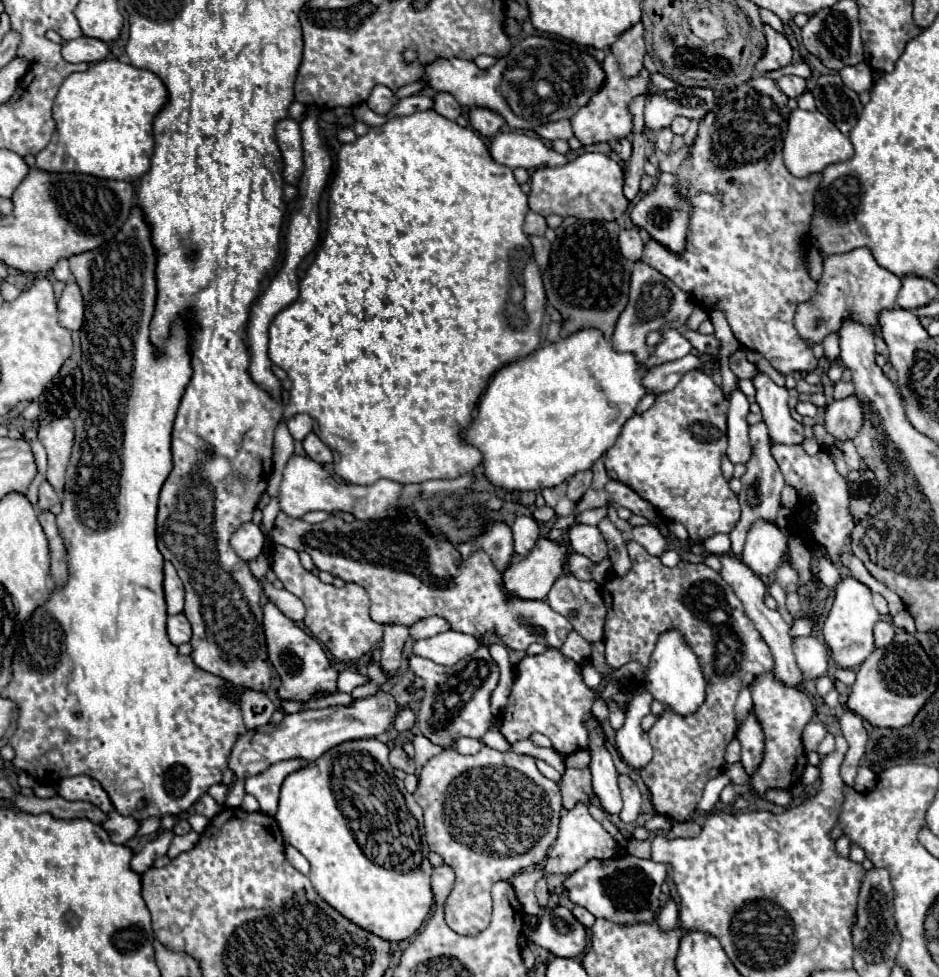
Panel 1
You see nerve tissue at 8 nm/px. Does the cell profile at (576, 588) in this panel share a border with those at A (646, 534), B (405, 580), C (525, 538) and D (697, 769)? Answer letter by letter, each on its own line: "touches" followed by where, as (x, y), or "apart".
A: apart
B: touches (560, 614)
C: apart
D: touches (605, 610)

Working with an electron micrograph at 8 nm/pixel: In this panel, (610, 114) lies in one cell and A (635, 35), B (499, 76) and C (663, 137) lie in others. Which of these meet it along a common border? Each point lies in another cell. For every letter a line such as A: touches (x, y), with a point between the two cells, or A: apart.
A: touches (620, 70)
B: touches (595, 93)
C: apart

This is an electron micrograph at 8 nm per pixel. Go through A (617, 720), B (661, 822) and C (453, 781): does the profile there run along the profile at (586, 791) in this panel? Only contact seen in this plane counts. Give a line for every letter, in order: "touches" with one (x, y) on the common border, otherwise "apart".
A: apart
B: apart
C: touches (560, 795)

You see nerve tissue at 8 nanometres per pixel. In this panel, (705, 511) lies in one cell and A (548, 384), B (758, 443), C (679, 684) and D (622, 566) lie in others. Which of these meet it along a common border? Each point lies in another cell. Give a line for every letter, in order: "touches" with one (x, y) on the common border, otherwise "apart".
A: touches (619, 435)
B: touches (740, 513)
C: apart
D: apart

